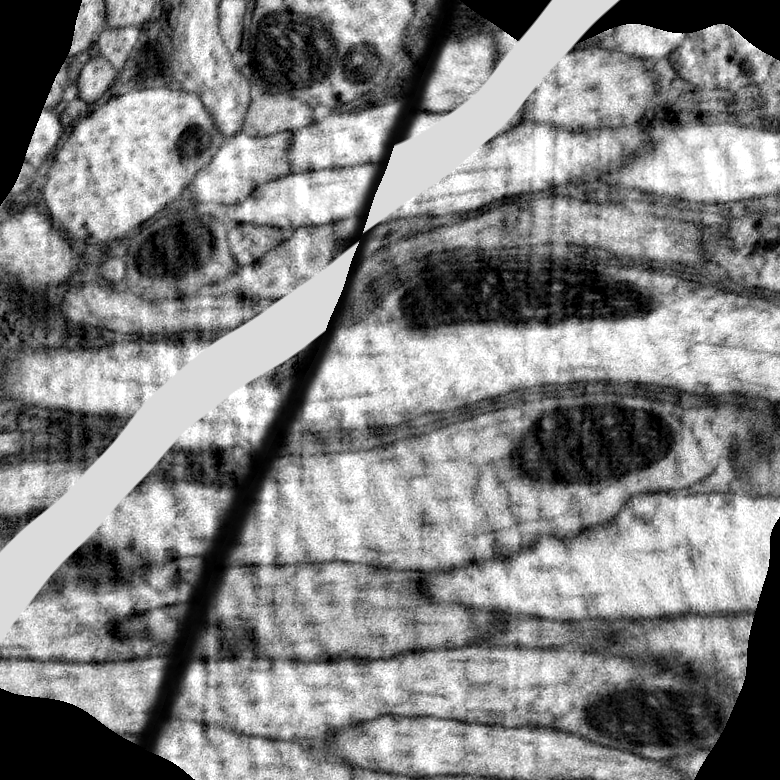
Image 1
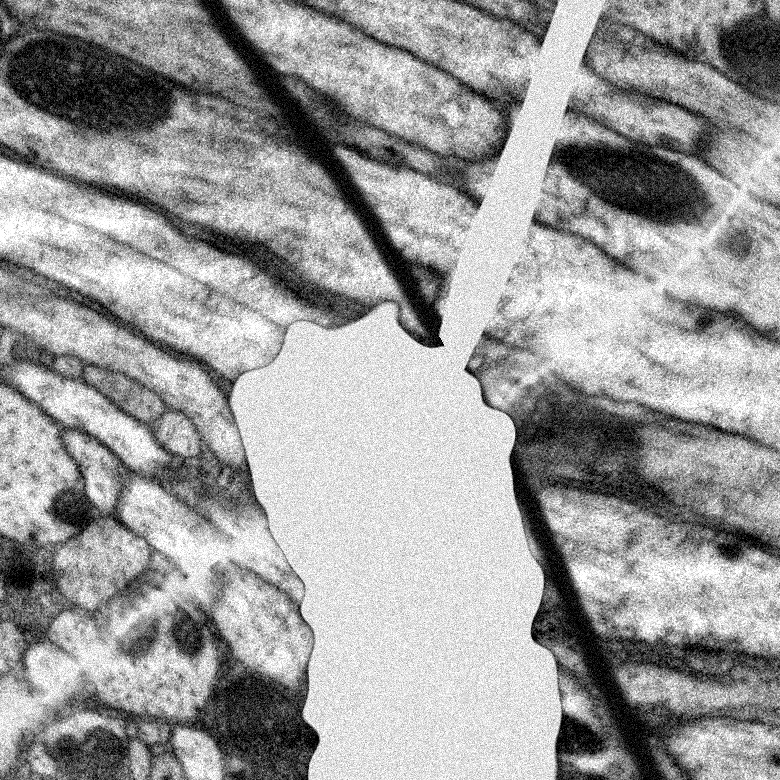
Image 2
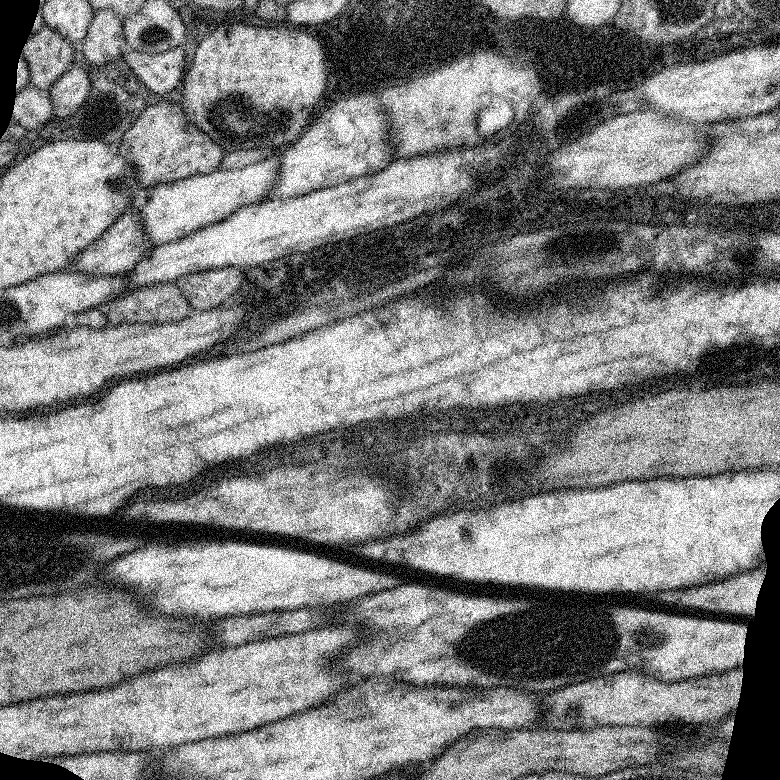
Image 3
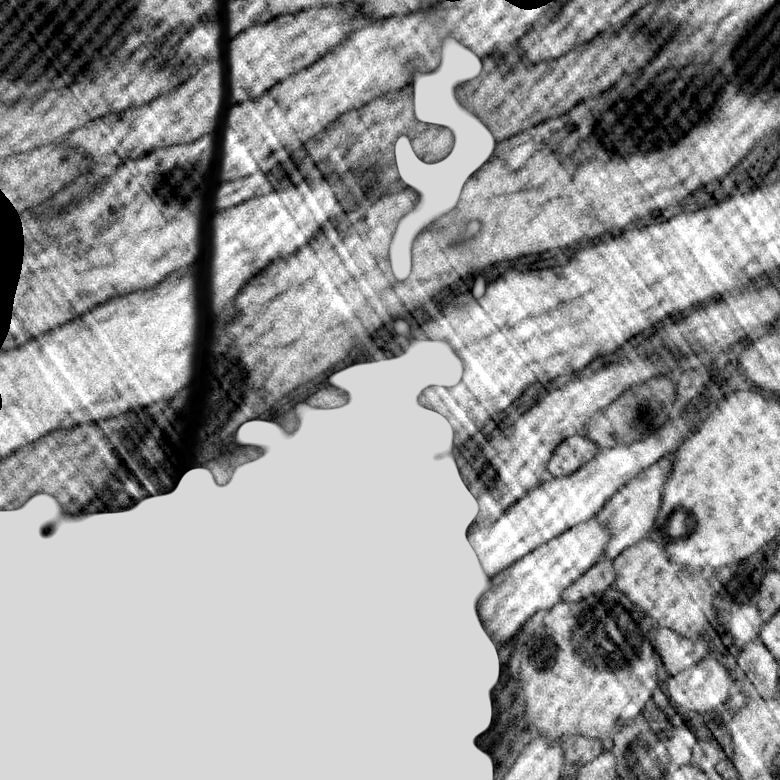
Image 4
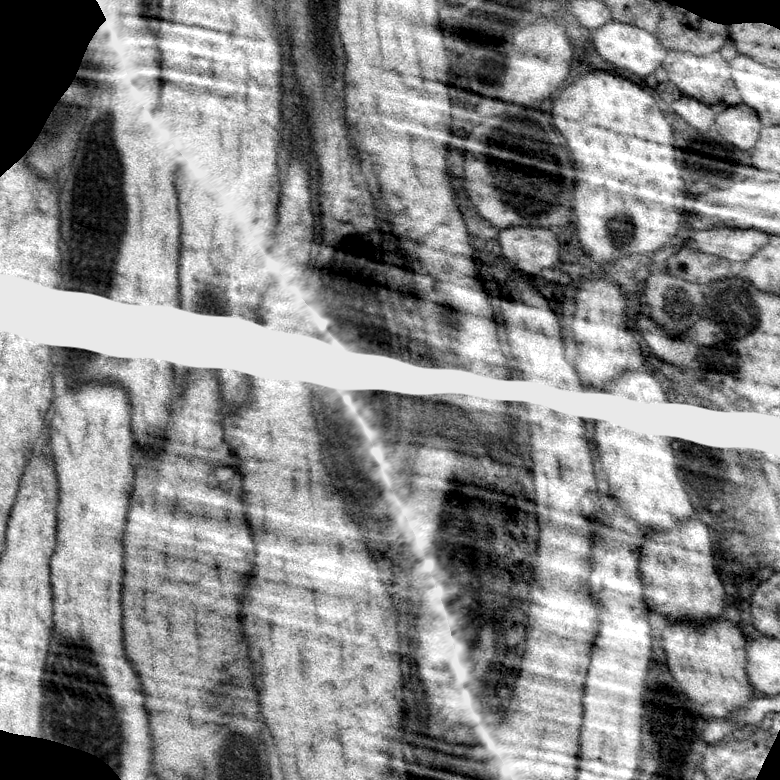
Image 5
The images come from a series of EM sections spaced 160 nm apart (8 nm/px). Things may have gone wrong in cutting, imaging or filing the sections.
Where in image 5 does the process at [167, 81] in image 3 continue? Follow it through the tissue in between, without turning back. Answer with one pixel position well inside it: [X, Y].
[735, 245]

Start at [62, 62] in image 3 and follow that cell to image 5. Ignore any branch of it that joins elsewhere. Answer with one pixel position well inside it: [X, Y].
[779, 151]

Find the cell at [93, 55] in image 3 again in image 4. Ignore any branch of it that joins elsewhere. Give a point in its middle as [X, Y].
[758, 672]

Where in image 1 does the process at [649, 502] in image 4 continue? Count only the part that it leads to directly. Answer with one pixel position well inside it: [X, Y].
[242, 161]

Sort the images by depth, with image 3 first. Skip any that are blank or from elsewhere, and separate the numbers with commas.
3, 2, 4, 1, 5

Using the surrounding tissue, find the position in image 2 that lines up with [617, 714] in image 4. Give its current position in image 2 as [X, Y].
[131, 710]

